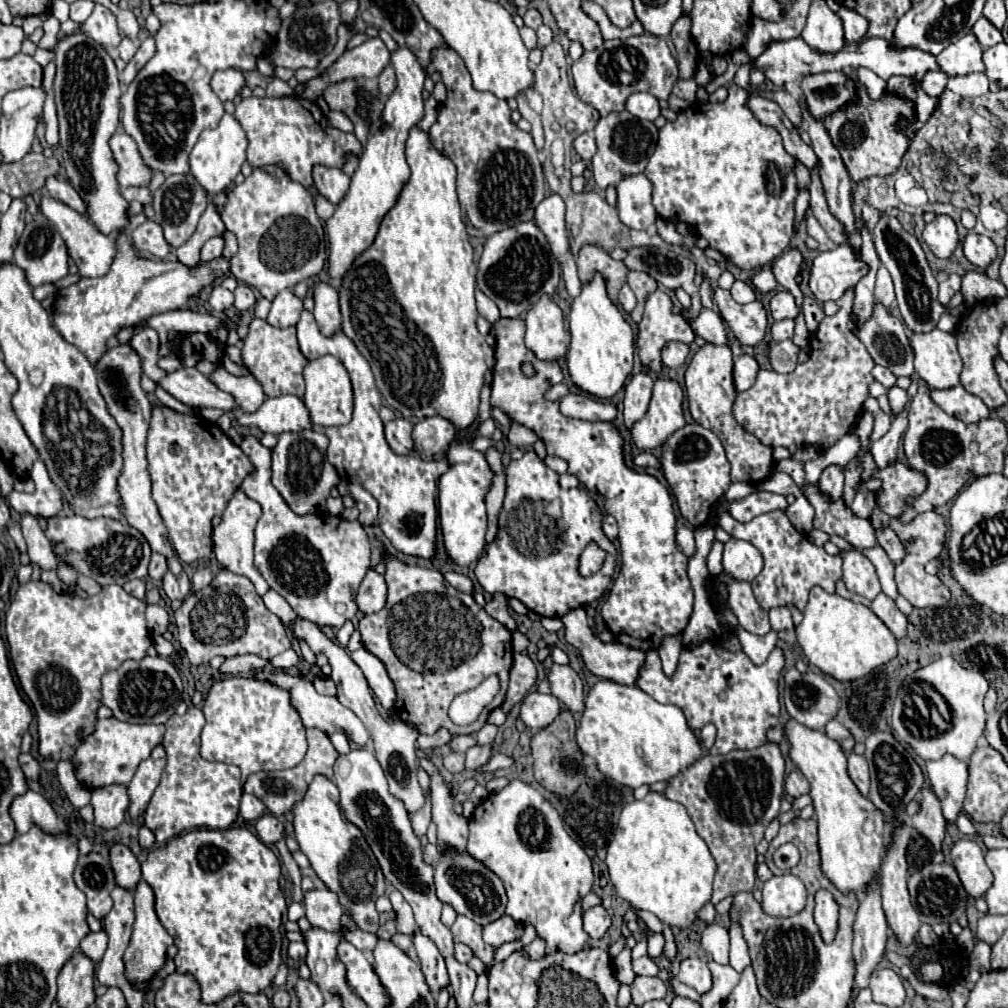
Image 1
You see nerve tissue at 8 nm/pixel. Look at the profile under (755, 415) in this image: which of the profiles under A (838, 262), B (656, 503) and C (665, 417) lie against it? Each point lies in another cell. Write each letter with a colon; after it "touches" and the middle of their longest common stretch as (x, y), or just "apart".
A: touches (844, 292)
B: apart
C: apart

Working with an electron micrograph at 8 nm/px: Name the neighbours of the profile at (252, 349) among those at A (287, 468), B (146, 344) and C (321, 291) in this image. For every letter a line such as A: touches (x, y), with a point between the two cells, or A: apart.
A: apart
B: apart
C: apart

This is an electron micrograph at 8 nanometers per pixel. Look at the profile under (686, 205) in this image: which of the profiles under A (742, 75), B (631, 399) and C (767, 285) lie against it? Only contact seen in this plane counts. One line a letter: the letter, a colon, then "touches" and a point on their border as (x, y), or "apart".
A: touches (741, 87)
B: apart
C: touches (763, 268)

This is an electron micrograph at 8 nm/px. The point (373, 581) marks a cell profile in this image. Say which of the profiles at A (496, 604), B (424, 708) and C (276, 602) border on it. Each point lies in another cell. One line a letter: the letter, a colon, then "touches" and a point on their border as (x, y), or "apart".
A: apart
B: touches (385, 598)
C: apart

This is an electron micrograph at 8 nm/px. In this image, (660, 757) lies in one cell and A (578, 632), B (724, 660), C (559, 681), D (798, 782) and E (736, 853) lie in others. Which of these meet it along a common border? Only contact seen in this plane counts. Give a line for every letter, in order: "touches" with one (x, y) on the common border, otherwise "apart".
A: touches (617, 682)
B: touches (668, 703)
C: touches (584, 707)
D: apart
E: touches (688, 767)

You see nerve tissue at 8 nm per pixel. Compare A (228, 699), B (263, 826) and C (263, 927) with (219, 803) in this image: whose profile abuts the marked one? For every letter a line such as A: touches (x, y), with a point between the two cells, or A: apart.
A: touches (199, 747)
B: apart
C: touches (194, 829)

